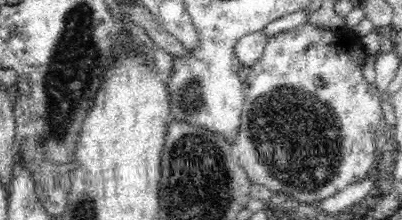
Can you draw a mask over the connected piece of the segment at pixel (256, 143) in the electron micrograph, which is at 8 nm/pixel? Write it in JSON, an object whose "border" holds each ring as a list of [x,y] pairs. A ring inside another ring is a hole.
{"border":[[[307,22],[268,38],[260,60],[249,68],[250,74],[242,84],[244,104],[240,116],[239,132],[236,142],[234,142],[240,165],[247,172],[248,178],[253,184],[260,184],[274,192],[288,194],[301,204],[310,204],[316,200],[321,201],[329,196],[334,196],[340,190],[344,190],[346,186],[368,178],[368,174],[376,162],[376,132],[378,132],[378,126],[383,124],[383,114],[377,86],[368,83],[361,72],[366,58],[367,55],[364,53],[361,39],[344,26],[339,29],[325,30]]]}

